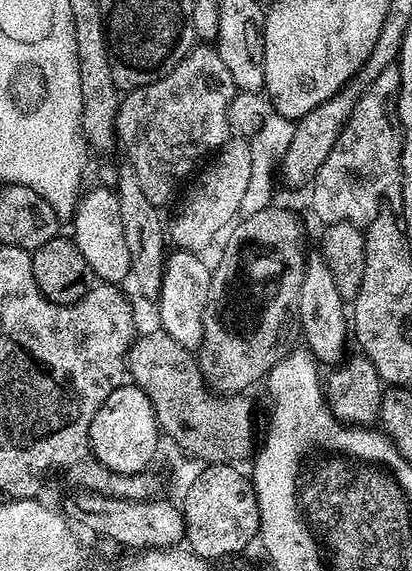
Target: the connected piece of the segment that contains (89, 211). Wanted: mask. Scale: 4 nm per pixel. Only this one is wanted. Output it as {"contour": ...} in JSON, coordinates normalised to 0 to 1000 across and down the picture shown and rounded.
{"contour":[[[211,329],[197,340],[175,382],[180,392],[175,420],[240,494],[286,499],[303,485],[308,490],[318,483],[311,426],[301,426],[301,391],[291,384],[286,340],[274,331],[231,329],[218,333]]]}

